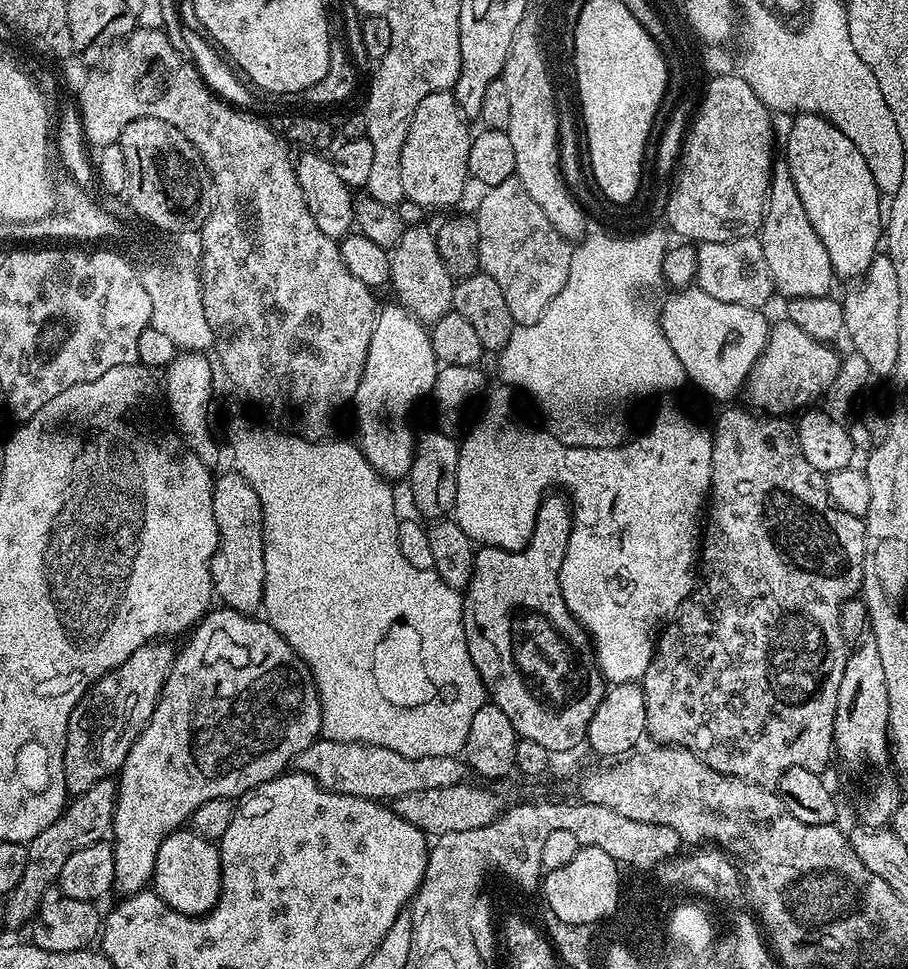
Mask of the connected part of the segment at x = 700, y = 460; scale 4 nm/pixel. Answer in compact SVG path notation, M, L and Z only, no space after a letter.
M496 392L489 398L488 405L485 406L484 413L481 414L480 421L476 424L476 429L460 444L460 457L456 467L454 519L456 523L462 526L462 530L466 530L466 534L477 545L505 548L507 552L516 552L519 548L524 547L528 539L532 537L540 504L546 499L544 491L551 484L561 484L572 495L572 500L570 499L572 533L568 539L566 558L560 571L562 587L565 593L572 595L573 592L574 595L580 596L585 610L592 612L593 618L596 619L586 624L586 628L594 641L594 659L603 679L612 684L639 681L652 660L654 633L657 631L656 620L665 619L664 621L667 621L669 618L675 617L676 613L680 611L681 604L685 603L694 592L692 571L695 568L697 571L698 568L698 553L702 548L702 513L705 511L706 497L712 487L712 437L709 429L707 427L703 428L700 424L695 424L692 420L687 420L680 412L664 412L649 426L648 432L642 433L637 440L635 438L629 439L616 448L579 448L578 446L566 446L561 440L554 438L551 432L543 427L540 428L531 428L530 425L523 424L516 417L516 408L512 405L512 400L506 393Z

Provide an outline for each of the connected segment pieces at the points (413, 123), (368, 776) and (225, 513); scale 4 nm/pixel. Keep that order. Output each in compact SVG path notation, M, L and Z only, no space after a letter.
M451 91L431 92L418 102L418 110L410 118L410 130L406 130L406 142L402 142L402 190L404 199L416 203L420 208L448 208L464 196L464 187L470 184L468 159L473 133L468 132L469 121L456 102Z
M318 738L306 746L306 750L299 752L294 768L311 778L325 792L360 796L363 800L377 802L402 794L414 794L414 790L438 790L442 786L465 783L466 780L465 761L456 756L431 756L415 760L373 744L351 744L327 738Z
M229 470L225 476L217 475L212 485L214 498L214 522L218 522L220 546L211 562L212 587L217 599L240 615L255 615L263 607L265 586L264 515L254 490L240 477L240 473Z

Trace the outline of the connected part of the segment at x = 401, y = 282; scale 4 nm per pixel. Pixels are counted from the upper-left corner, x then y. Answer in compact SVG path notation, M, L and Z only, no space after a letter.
M405 227L402 242L398 242L398 246L391 249L390 288L396 291L395 303L405 308L421 324L431 326L438 322L438 318L453 311L454 281L446 266L442 266L433 229L424 227Z

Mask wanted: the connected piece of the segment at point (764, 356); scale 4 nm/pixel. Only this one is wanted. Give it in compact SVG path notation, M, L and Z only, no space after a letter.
M780 318L780 321L777 322L777 324L773 323L771 327L769 327L768 330L768 340L764 343L764 348L760 351L760 356L757 357L755 362L752 364L752 368L750 371L750 384L753 384L754 387L757 388L756 396L758 399L761 400L764 404L773 404L775 411L780 414L792 414L788 412L792 412L795 410L795 408L803 409L805 406L803 404L808 404L811 402L811 400L819 401L821 397L823 397L824 393L828 391L828 388L830 385L832 385L832 382L834 378L836 377L836 374L838 370L840 369L840 361L841 357L839 355L836 356L837 349L835 347L829 346L827 344L820 344L817 342L817 340L814 340L810 338L808 334L798 326L794 326L794 322L790 322L787 318Z

